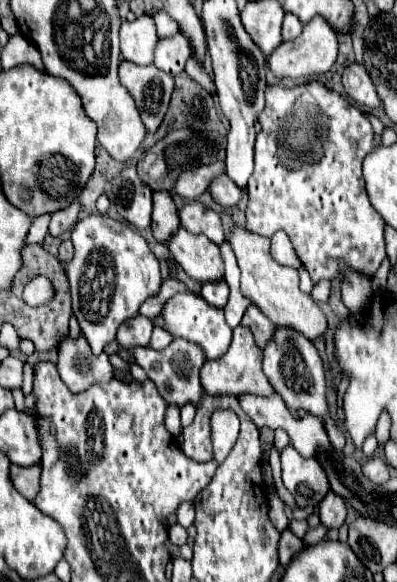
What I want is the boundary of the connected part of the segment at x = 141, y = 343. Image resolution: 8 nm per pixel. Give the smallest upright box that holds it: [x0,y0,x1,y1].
[117,315,153,349]

